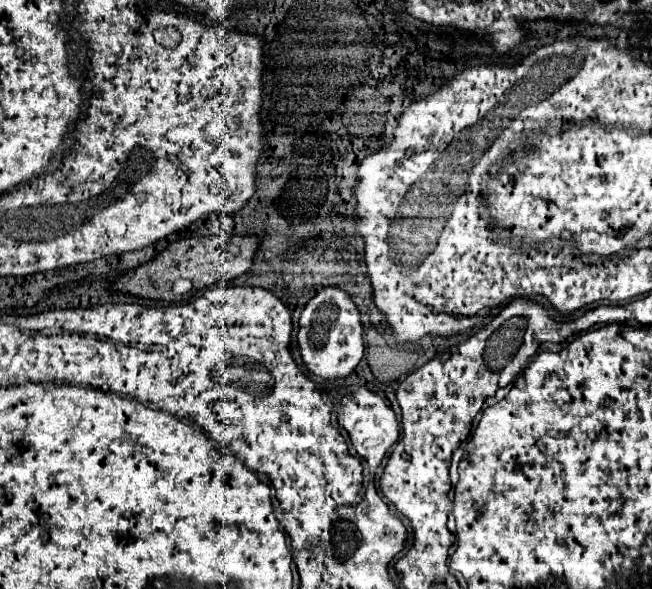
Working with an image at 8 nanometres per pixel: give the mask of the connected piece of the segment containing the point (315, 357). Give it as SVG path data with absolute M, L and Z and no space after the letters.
M338 287L320 289L302 309L298 325L296 343L302 363L310 373L322 379L344 379L356 369L364 355L364 337L358 307L346 291Z

